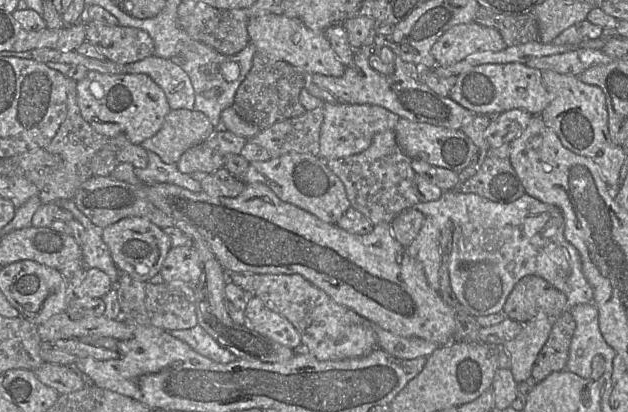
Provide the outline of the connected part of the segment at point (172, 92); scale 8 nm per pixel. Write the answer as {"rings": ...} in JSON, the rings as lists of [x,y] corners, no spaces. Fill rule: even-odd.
{"rings":[[[150,56],[143,60],[127,64],[127,73],[145,73],[163,90],[167,98],[167,102],[172,109],[184,108],[188,110],[194,109],[195,91],[188,74],[174,61],[178,58],[166,59],[157,56]]]}

